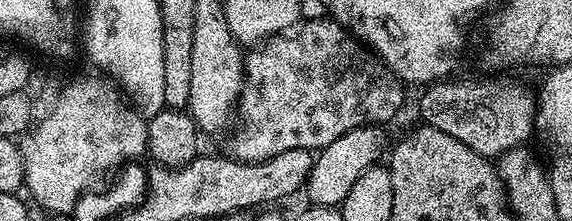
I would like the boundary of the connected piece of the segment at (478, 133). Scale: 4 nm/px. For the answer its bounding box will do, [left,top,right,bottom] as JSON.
[420,81,539,160]

